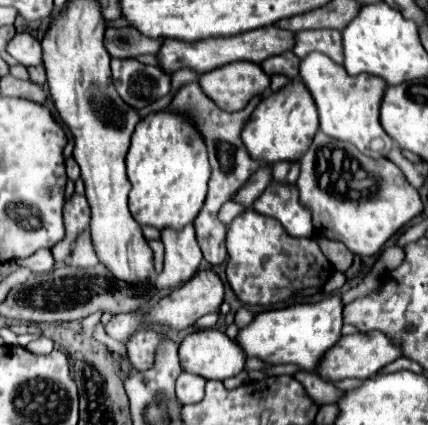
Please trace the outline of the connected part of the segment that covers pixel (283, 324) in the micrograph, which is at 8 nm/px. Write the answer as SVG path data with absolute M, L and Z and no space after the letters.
M330 296L314 304L293 304L284 308L258 312L250 324L240 328L236 342L246 356L260 358L266 364L296 364L302 370L316 370L320 358L340 340L342 302Z

